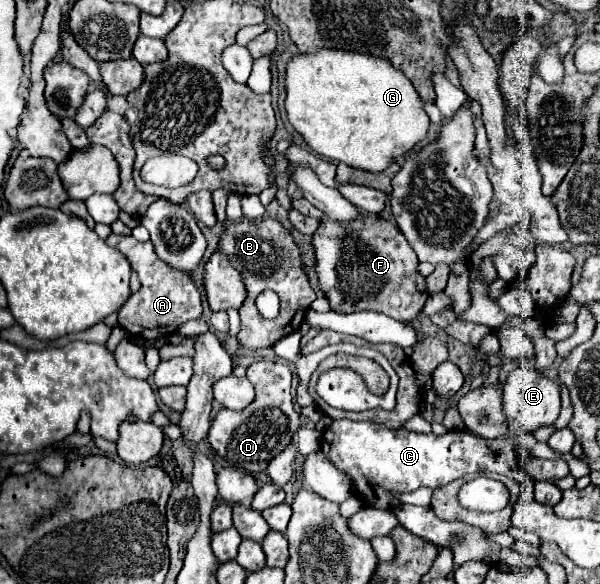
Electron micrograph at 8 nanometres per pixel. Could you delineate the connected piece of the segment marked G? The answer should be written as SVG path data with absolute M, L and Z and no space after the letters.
M320 48L320 52L312 52L312 54L298 54L294 56L288 64L286 64L286 112L288 112L288 120L294 126L296 132L302 134L302 138L306 140L306 144L320 156L332 158L336 162L344 162L348 166L354 168L362 168L362 170L370 170L370 172L382 172L384 168L390 166L392 160L402 158L408 150L414 148L414 144L418 144L426 132L428 132L428 116L422 108L422 100L418 96L418 92L414 90L414 86L408 82L408 78L404 78L404 74L398 68L392 68L390 60L384 60L382 56L368 56L364 52L344 52L340 48Z

